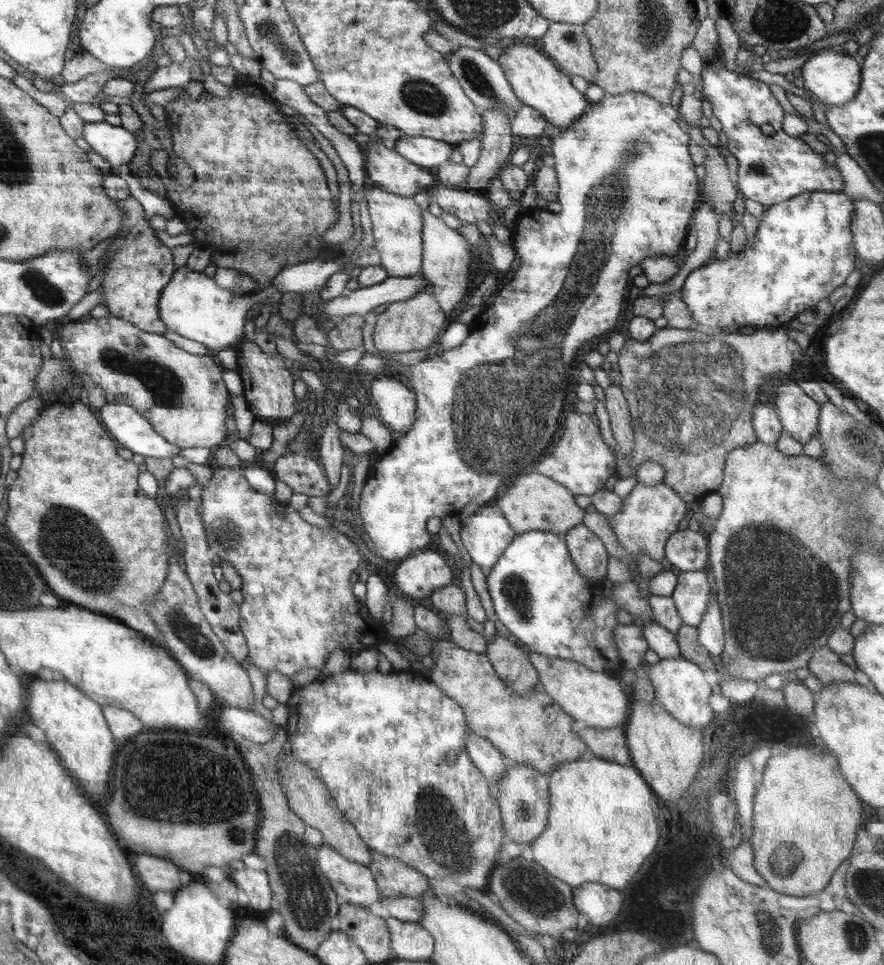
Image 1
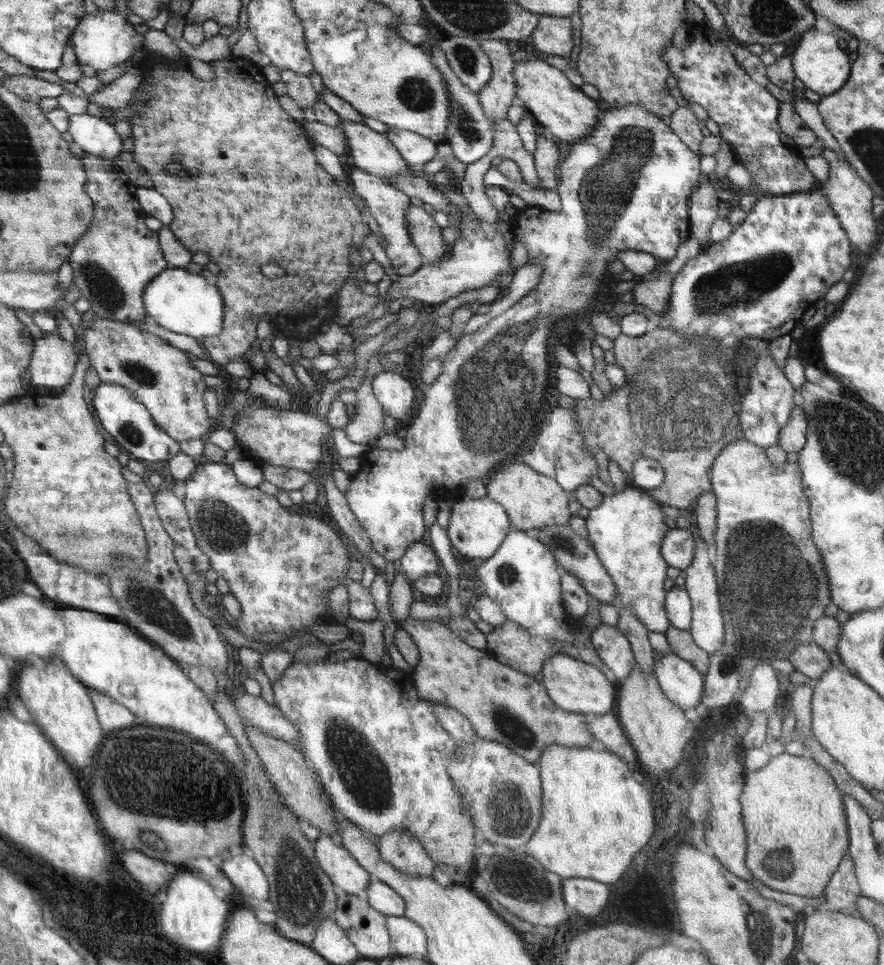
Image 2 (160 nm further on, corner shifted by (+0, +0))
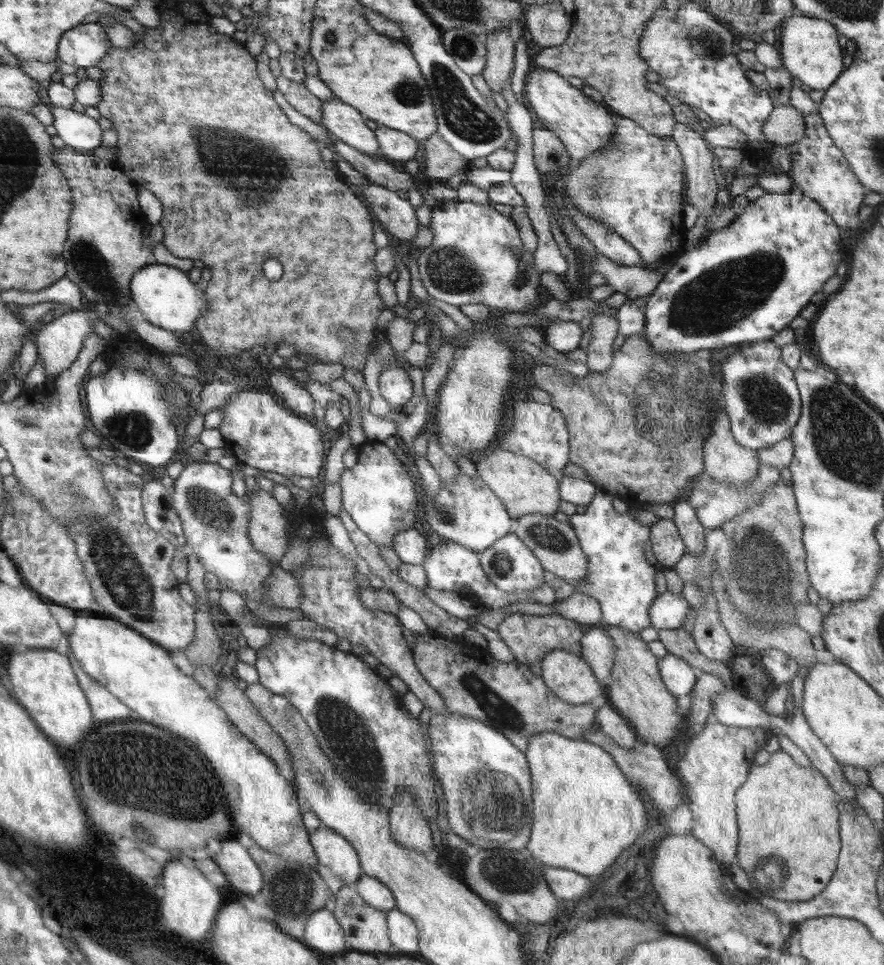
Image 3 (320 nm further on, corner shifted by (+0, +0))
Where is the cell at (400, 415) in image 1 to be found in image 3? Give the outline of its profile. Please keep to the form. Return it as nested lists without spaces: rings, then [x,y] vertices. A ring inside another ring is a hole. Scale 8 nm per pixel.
[[[393,366],[381,372],[378,378],[378,390],[389,404],[403,409],[406,402],[412,398],[412,380],[402,370],[402,367]]]

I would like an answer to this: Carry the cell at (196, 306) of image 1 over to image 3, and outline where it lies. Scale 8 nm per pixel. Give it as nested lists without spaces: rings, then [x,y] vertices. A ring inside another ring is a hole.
[[[152,262],[141,268],[134,274],[130,289],[135,306],[146,316],[148,323],[172,333],[189,335],[190,330],[196,326],[196,320],[200,320],[202,314],[209,311],[204,288],[198,289],[196,283],[188,277],[188,273],[170,265]]]

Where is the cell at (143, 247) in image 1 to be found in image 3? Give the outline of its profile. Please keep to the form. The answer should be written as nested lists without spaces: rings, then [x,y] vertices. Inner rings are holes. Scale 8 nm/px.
[[[64,147],[53,154],[53,160],[71,188],[68,236],[62,251],[67,277],[78,285],[89,304],[124,308],[128,306],[125,296],[132,296],[130,284],[134,274],[154,262],[152,240],[142,238],[146,216],[136,200],[138,190],[124,171],[114,170],[104,158],[94,154]]]

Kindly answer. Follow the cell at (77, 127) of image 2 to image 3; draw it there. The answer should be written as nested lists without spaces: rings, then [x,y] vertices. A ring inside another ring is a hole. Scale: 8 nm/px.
[[[51,105],[51,109],[56,134],[64,140],[66,147],[86,152],[86,150],[100,146],[102,128],[94,118],[86,114],[78,114],[72,109],[53,105]]]

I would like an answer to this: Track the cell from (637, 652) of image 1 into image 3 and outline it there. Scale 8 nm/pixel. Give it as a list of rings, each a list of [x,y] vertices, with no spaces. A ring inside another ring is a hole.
[[[604,626],[588,627],[588,632],[581,638],[580,656],[587,661],[602,684],[611,682],[610,675],[615,661],[615,646],[607,635]]]

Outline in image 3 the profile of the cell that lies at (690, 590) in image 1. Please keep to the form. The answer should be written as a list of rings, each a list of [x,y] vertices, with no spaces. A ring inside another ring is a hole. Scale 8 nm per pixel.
[[[666,591],[659,594],[658,598],[653,600],[650,608],[650,617],[652,617],[652,626],[658,631],[660,629],[680,629],[683,625],[688,603],[682,594],[676,595]]]

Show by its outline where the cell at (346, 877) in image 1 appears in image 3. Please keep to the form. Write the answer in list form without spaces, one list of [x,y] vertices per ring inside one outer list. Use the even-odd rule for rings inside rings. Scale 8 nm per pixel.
[[[320,825],[310,834],[314,855],[326,868],[330,868],[336,876],[341,876],[348,886],[354,887],[357,880],[364,876],[360,855],[341,833]]]

